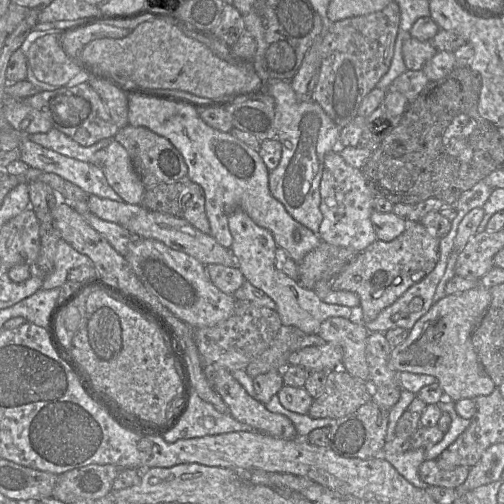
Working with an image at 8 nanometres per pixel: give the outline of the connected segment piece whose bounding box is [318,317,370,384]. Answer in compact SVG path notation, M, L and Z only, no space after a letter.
M330 317L322 322L318 334L326 343L342 348L341 369L370 384L369 366L366 359L369 333L362 322L351 322L343 317Z

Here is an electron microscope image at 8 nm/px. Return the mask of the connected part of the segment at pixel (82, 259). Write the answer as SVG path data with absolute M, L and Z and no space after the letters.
M61 239L57 245L54 268L44 278L41 288L43 290L60 288L67 281L70 270L80 266L92 265L93 262L88 256L79 253L70 244Z

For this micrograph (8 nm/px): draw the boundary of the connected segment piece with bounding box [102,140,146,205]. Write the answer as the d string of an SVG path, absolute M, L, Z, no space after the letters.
M113 140L106 150L107 159L102 169L108 184L123 202L141 205L146 187L135 171L128 152L116 140Z

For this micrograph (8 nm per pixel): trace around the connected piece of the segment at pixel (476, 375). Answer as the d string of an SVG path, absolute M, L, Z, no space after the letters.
M481 283L470 290L444 296L415 323L407 339L393 348L389 368L398 373L434 376L445 399L454 403L491 394L496 385L481 365L471 339L490 302L490 290Z

